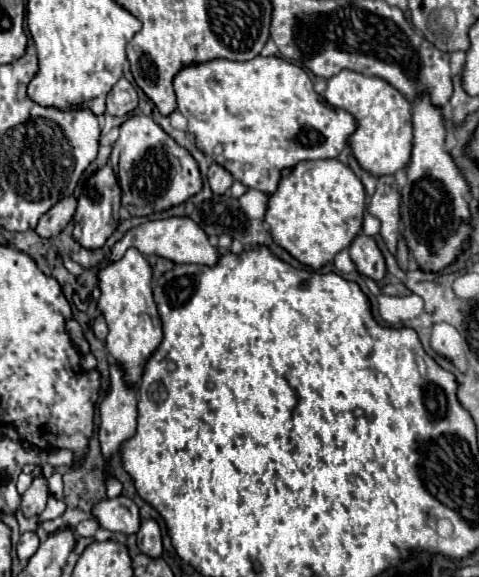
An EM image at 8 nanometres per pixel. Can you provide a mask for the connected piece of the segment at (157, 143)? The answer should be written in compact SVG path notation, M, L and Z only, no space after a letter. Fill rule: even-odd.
M134 115L120 125L120 161L118 183L122 189L122 205L134 205L134 215L150 215L184 203L202 189L202 177L196 159L180 147L168 133L164 133L152 117Z

